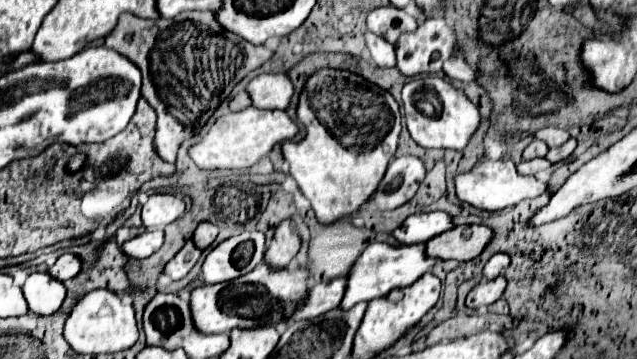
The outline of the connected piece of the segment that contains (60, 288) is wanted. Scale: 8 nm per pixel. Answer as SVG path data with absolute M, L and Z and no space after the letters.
M31 273L23 285L23 293L31 311L39 315L53 315L61 307L67 289L49 273Z

